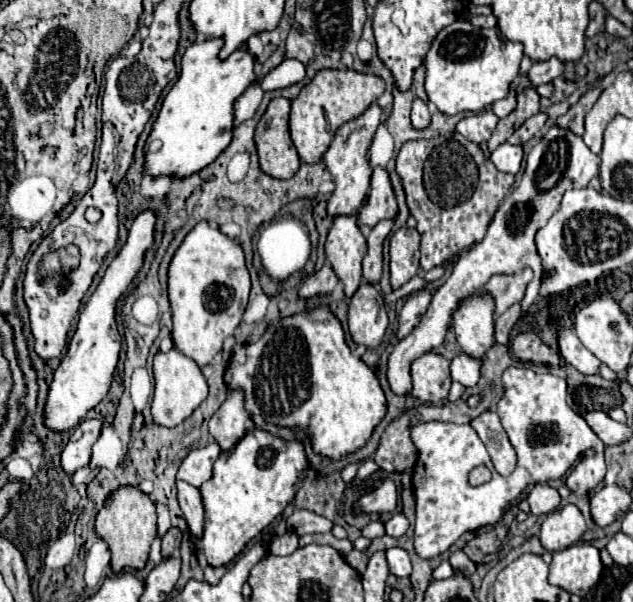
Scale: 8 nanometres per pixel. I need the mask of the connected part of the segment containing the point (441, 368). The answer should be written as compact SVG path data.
M425 352L411 364L413 396L423 402L439 402L447 398L451 388L449 360L435 352Z

